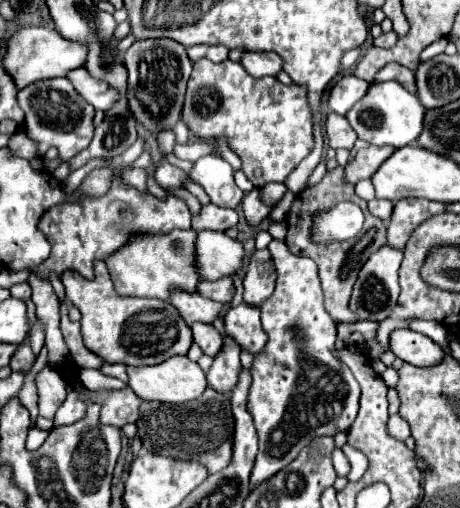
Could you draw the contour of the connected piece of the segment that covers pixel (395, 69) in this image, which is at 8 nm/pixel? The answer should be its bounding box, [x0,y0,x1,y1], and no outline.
[374,62,416,94]

